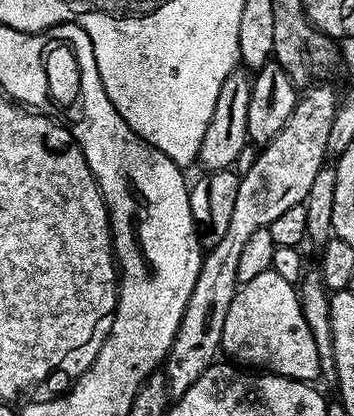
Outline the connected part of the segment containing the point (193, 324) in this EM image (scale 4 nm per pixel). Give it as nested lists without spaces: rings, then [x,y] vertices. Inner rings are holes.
[[[309,85],[297,97],[294,112],[290,112],[290,118],[278,136],[274,136],[274,140],[270,140],[257,153],[250,170],[240,175],[238,197],[234,199],[230,224],[222,240],[218,240],[218,244],[210,247],[201,257],[194,292],[190,292],[190,300],[186,300],[186,312],[182,312],[174,344],[170,344],[170,352],[162,363],[169,399],[183,396],[186,388],[190,388],[190,384],[194,384],[202,372],[214,365],[216,353],[221,353],[226,312],[238,289],[238,260],[242,257],[242,248],[246,248],[246,240],[250,240],[254,232],[267,230],[270,224],[274,224],[274,219],[286,212],[286,208],[294,208],[294,204],[303,202],[310,192],[310,184],[314,184],[314,176],[318,176],[320,169],[326,165],[330,124],[334,124],[338,94],[330,87],[320,85]]]

